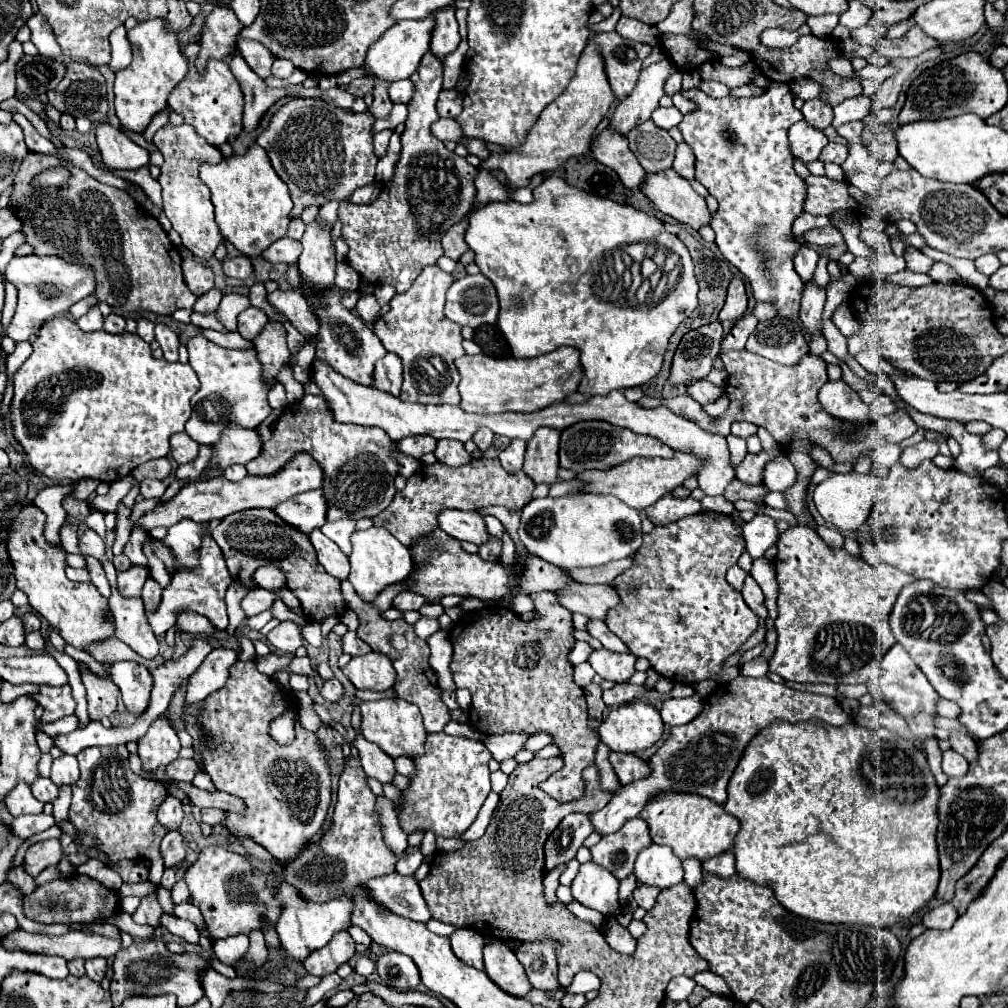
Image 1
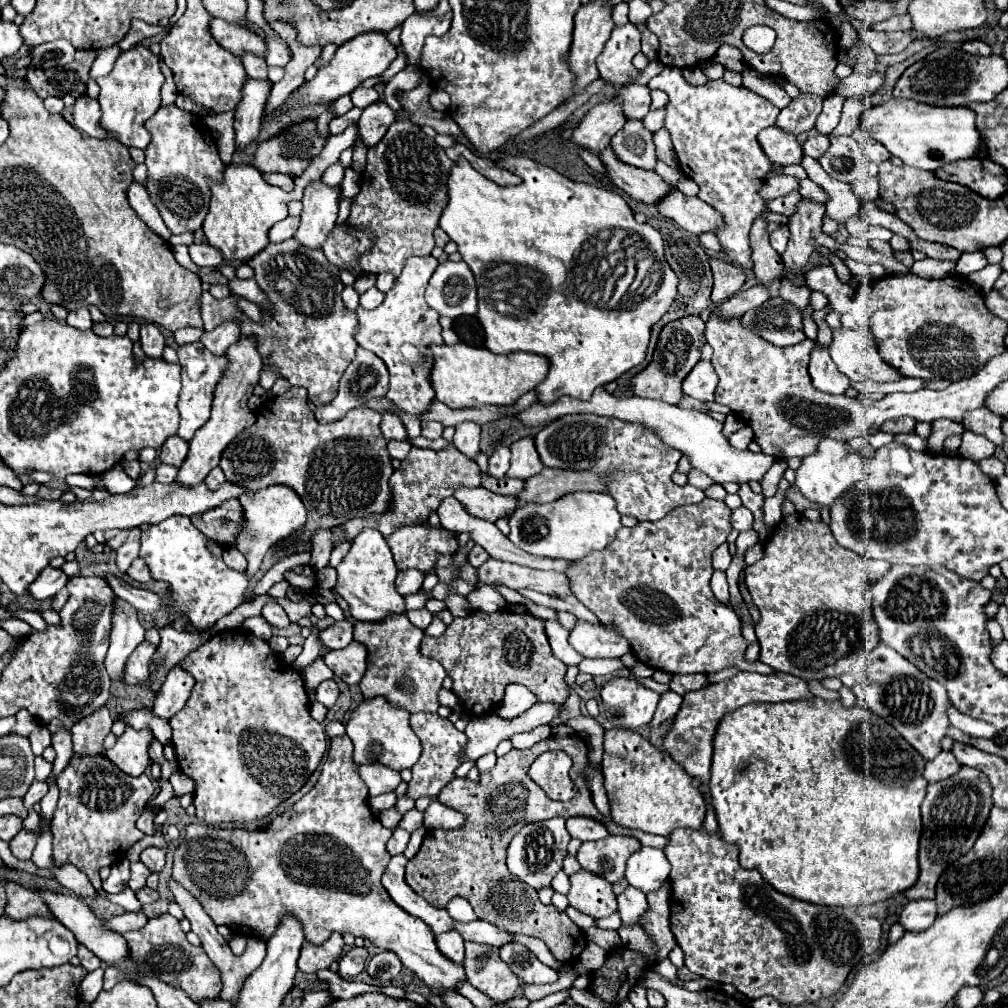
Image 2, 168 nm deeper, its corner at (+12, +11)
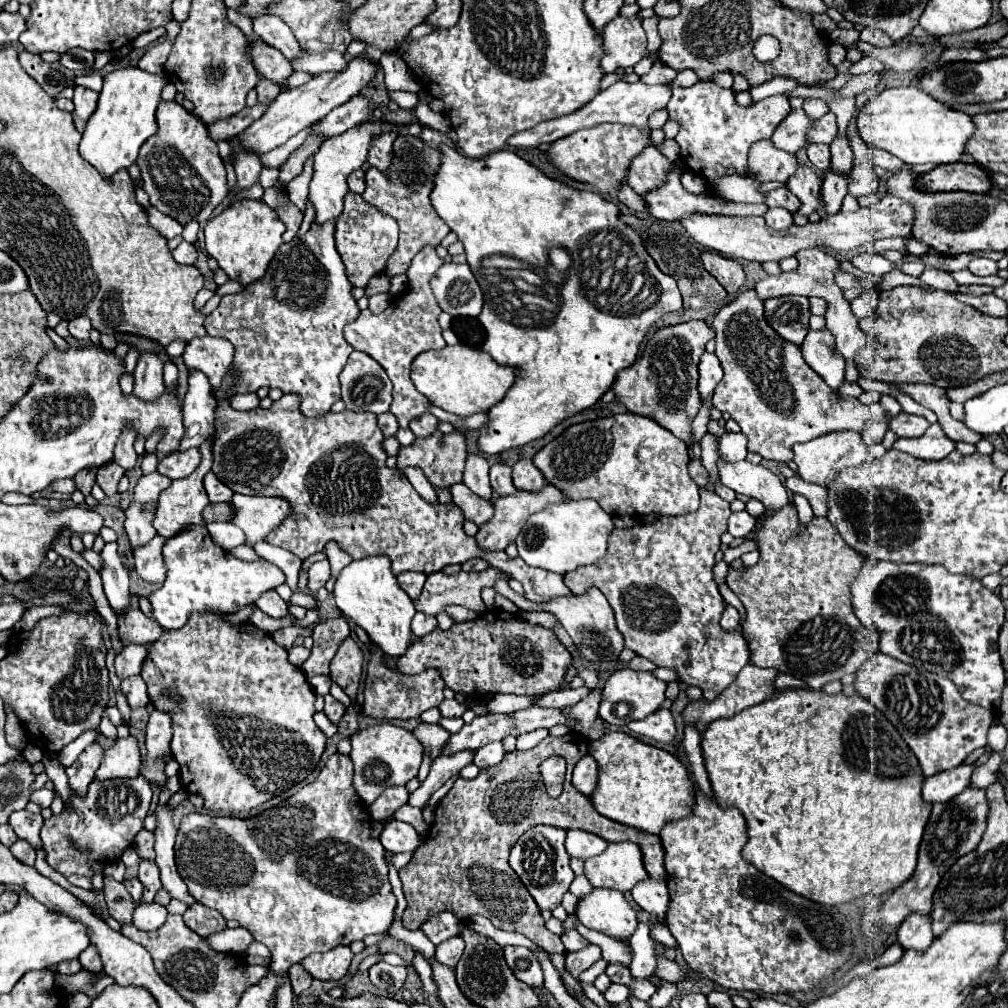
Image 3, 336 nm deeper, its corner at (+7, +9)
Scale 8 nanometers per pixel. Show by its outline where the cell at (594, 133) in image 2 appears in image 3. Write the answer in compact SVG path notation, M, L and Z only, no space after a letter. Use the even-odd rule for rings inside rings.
M599 124L593 128L577 130L565 138L553 142L547 150L547 160L567 178L587 182L599 188L601 194L617 192L627 182L627 170L631 160L649 146L645 134L625 124Z

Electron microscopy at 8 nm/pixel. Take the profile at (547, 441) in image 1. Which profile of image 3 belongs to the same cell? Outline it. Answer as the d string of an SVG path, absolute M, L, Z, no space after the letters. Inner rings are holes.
M519 460L512 467L512 480L517 490L525 492L539 492L545 486L545 478L539 474L531 460Z

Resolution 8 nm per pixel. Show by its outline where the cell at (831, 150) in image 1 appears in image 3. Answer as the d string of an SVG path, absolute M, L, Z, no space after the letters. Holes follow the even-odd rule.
M811 144L807 146L807 156L811 160L811 164L819 170L827 170L829 162L831 162L831 154L829 154L829 146L827 144Z

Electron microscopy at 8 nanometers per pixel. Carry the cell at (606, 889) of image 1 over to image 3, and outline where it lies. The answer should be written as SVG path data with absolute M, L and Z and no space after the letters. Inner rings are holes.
M595 888L589 896L579 900L577 918L583 926L607 934L609 938L629 944L639 920L625 896L617 890Z

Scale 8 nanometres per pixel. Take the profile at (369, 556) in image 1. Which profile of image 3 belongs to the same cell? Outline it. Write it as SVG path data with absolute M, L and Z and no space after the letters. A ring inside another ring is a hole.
M369 556L363 560L353 560L339 572L333 596L339 610L357 626L361 626L369 634L371 642L381 648L385 656L399 658L407 652L413 642L411 620L417 610L413 606L413 600L397 586L397 578L391 572L387 556Z

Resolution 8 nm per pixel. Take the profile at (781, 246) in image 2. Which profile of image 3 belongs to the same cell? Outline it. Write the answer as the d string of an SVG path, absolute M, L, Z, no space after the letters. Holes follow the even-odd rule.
M769 208L765 214L763 214L767 226L775 228L775 230L785 230L793 224L793 216L791 212L787 212L785 208Z

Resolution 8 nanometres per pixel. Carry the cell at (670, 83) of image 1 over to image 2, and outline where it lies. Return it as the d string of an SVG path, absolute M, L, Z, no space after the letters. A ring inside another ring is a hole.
M630 22L612 30L610 40L606 42L602 54L596 60L598 72L606 82L624 86L626 82L638 78L640 72L634 68L632 58L640 52L640 38L642 32Z

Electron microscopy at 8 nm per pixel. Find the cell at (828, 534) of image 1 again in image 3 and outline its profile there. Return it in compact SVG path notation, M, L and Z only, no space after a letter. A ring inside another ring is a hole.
M793 494L793 504L795 504L795 508L797 508L799 526L805 528L805 526L811 522L811 518L813 518L813 510L811 510L809 502L805 500L805 496L801 496L801 494Z

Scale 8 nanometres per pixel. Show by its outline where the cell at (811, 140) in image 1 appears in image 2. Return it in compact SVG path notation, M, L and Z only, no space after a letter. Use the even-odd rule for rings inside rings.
M768 126L758 134L758 142L774 164L800 164L802 146L796 136L788 136L788 132L780 132L776 126Z

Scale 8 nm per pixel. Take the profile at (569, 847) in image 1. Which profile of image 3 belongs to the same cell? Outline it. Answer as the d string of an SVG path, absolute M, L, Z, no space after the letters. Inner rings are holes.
M533 826L527 830L517 844L511 848L509 866L517 872L533 900L537 900L539 910L553 910L561 904L563 894L569 890L575 874L569 866L569 854L565 850L565 830L553 826Z

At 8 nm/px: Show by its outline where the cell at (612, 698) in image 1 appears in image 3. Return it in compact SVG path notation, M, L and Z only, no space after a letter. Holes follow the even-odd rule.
M581 686L581 688L577 688L577 690L563 688L563 690L559 690L559 692L549 692L549 694L541 696L541 698L537 700L537 704L539 704L539 706L545 706L545 708L559 708L559 710L563 710L563 708L569 708L569 706L577 704L585 694L589 694L589 690L587 690L585 686Z

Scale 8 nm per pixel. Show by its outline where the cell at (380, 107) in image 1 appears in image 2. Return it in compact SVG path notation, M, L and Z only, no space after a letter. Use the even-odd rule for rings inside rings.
M376 100L362 110L362 116L358 120L360 138L366 142L366 146L374 146L380 142L380 138L386 134L392 122L394 122L394 112L388 108L384 100Z

